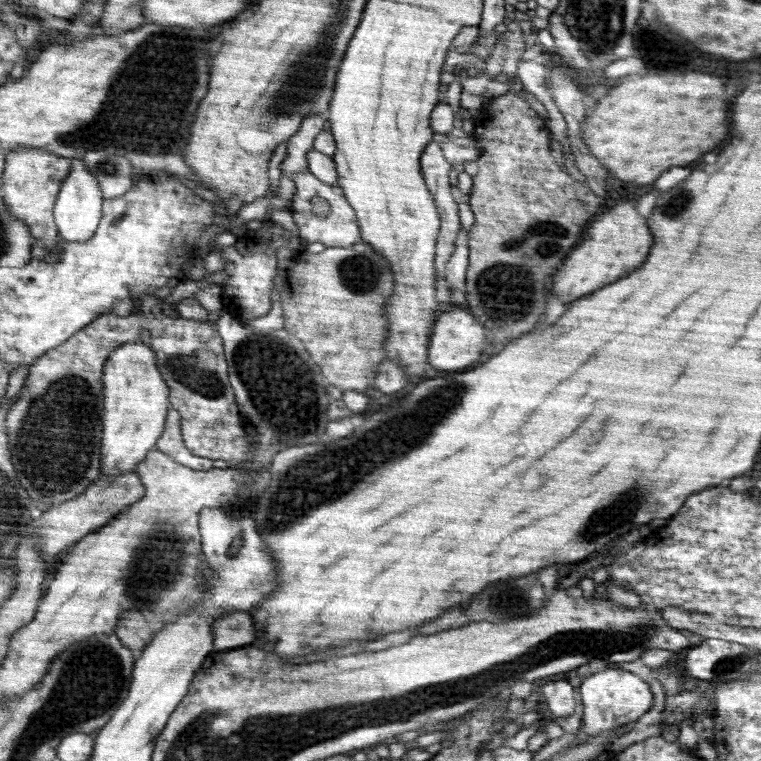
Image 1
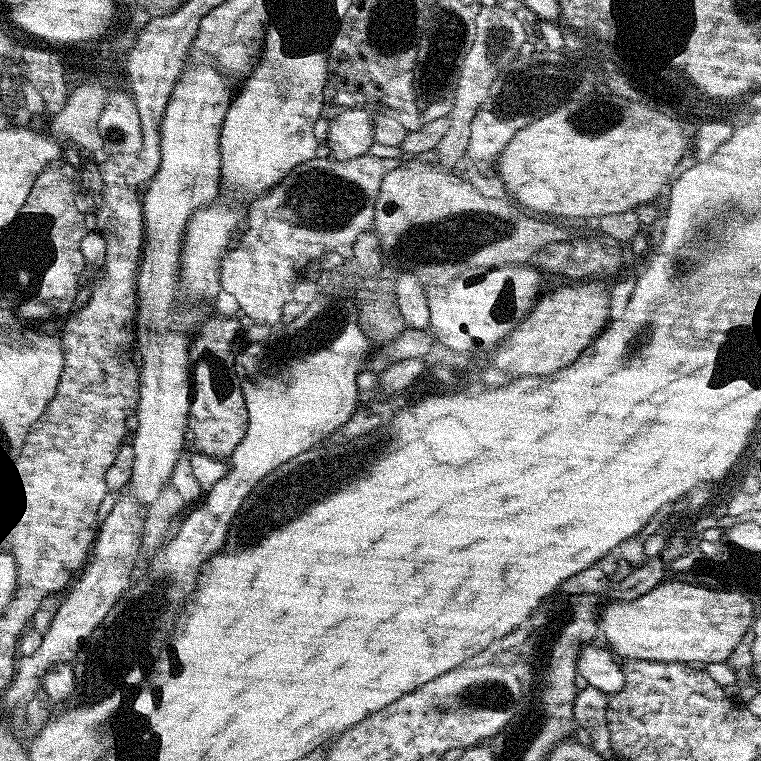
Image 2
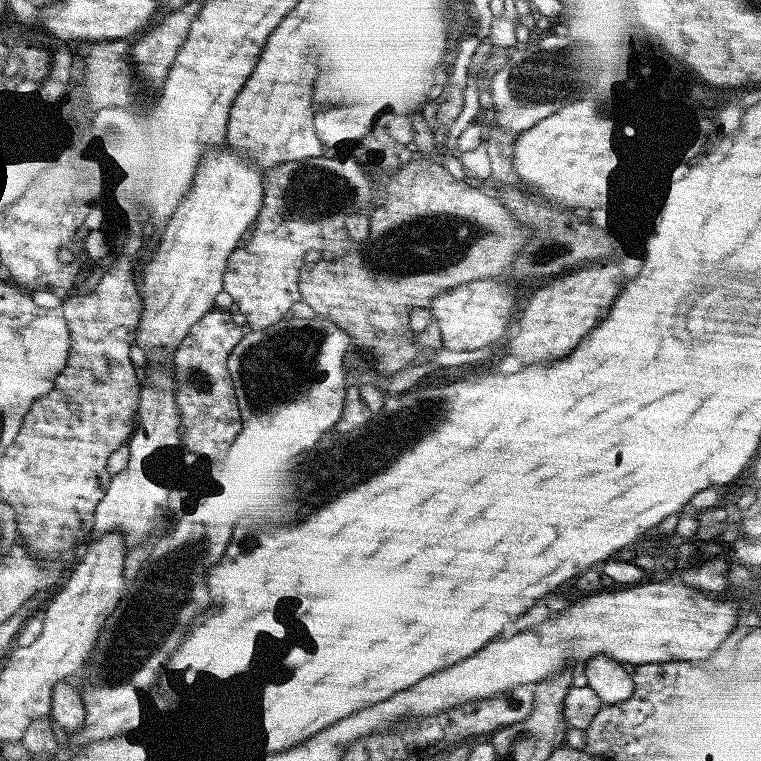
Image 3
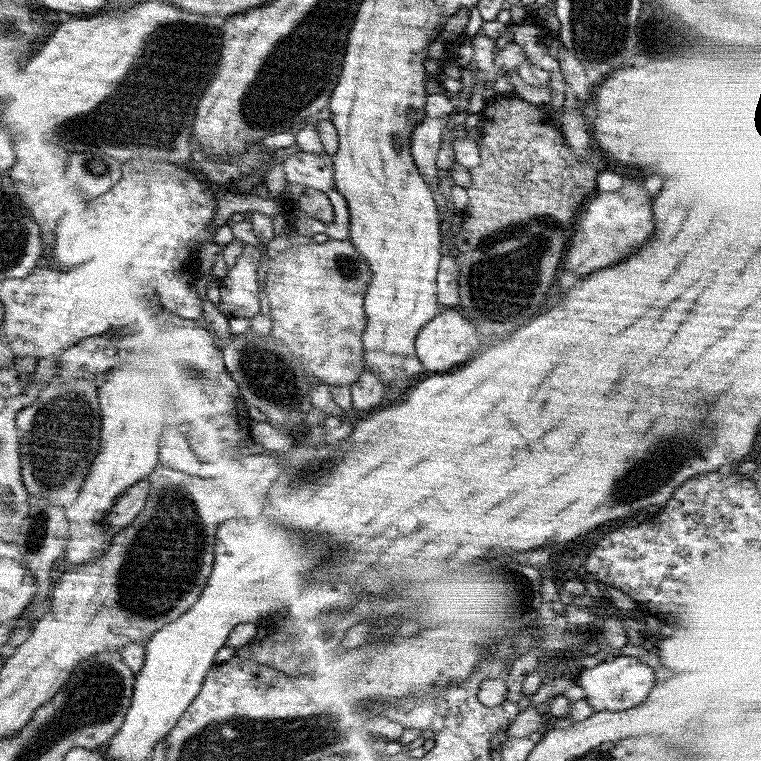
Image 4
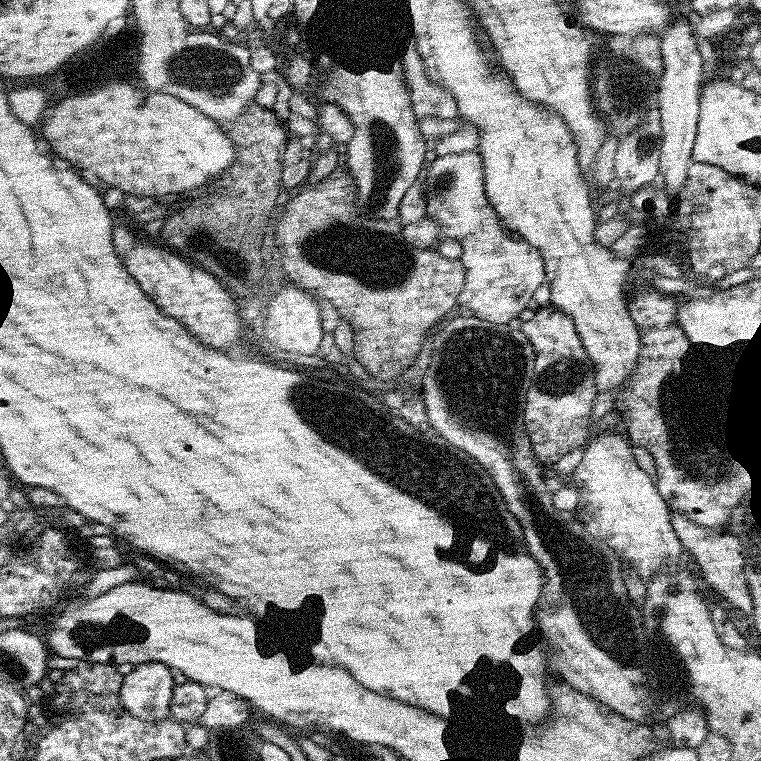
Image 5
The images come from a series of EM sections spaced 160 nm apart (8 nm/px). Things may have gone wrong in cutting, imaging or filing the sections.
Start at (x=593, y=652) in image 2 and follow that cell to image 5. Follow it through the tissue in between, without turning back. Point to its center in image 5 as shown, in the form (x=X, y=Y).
(x=146, y=693)

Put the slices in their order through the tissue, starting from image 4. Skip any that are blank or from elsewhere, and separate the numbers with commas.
4, 1, 5, 3, 2

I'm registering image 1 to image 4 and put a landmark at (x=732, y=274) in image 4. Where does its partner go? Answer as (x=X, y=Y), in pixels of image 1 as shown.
(x=736, y=282)

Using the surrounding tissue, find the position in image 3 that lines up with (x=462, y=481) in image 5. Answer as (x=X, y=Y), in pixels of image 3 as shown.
(x=298, y=481)

